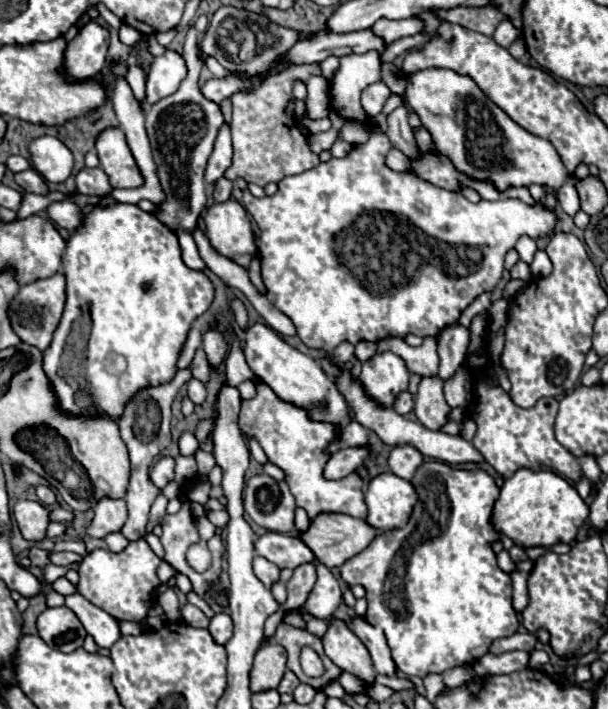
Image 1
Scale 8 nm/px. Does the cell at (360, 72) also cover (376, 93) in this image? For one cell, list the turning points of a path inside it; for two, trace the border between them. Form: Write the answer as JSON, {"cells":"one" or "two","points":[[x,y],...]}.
{"cells":"two","points":[[370,118],[361,104],[361,96],[363,90],[370,86],[370,83],[381,81]]}

